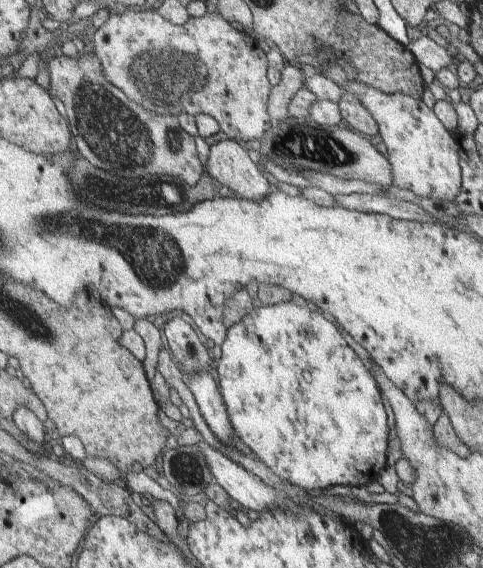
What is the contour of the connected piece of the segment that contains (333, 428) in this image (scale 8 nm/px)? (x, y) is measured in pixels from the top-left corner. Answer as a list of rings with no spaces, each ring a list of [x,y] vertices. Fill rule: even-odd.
[[[286,301],[279,305],[265,305],[262,308],[253,308],[251,312],[234,324],[230,328],[230,336],[221,346],[222,357],[218,361],[217,368],[220,377],[220,388],[226,401],[228,412],[234,424],[235,433],[256,455],[261,459],[271,471],[279,477],[289,481],[293,485],[303,489],[313,490],[319,488],[330,488],[333,486],[343,485],[346,487],[368,486],[378,482],[386,469],[390,465],[390,433],[392,429],[392,412],[381,387],[377,386],[377,378],[371,374],[367,364],[361,360],[361,356],[351,348],[343,332],[339,330],[336,322],[329,320],[322,310],[317,309],[312,304],[297,304],[297,302]]]

